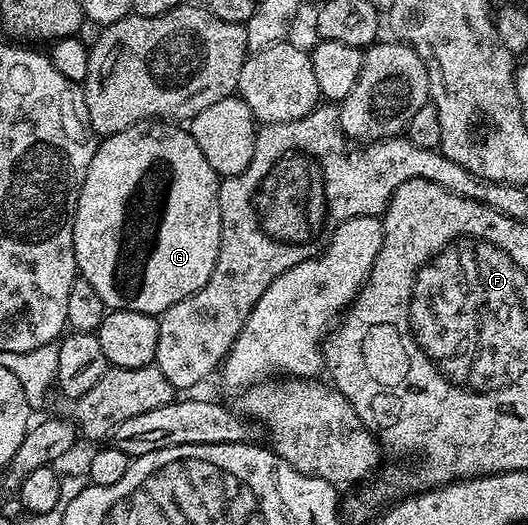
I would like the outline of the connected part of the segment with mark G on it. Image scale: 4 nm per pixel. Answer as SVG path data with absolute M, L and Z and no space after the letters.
M147 120L97 143L74 213L78 273L104 300L107 311L127 310L161 316L172 304L191 298L212 276L220 252L220 176L208 164L189 129L170 120Z

